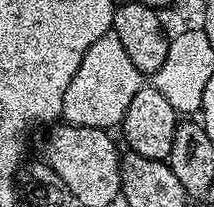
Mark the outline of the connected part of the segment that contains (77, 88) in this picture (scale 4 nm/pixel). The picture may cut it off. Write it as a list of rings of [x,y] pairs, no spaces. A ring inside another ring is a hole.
[[[113,34],[97,38],[97,42],[89,46],[85,58],[81,58],[81,66],[77,74],[73,74],[69,90],[65,90],[62,119],[82,128],[118,129],[125,118],[125,110],[129,110],[129,102],[133,102],[133,94],[137,94],[144,84],[144,73],[129,62],[121,38]]]

